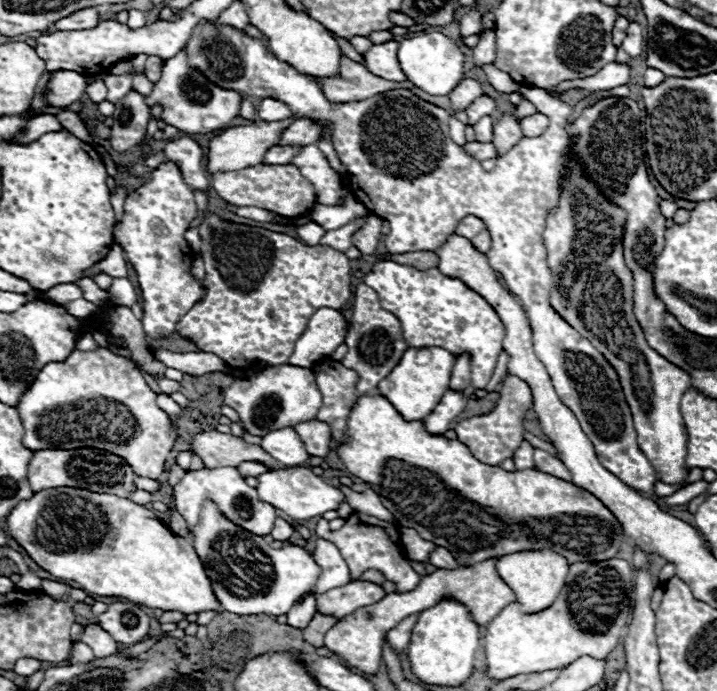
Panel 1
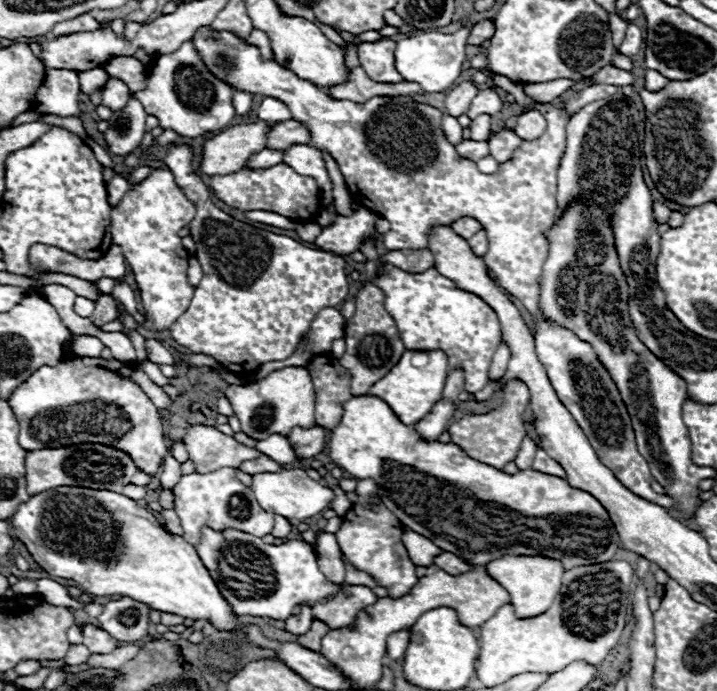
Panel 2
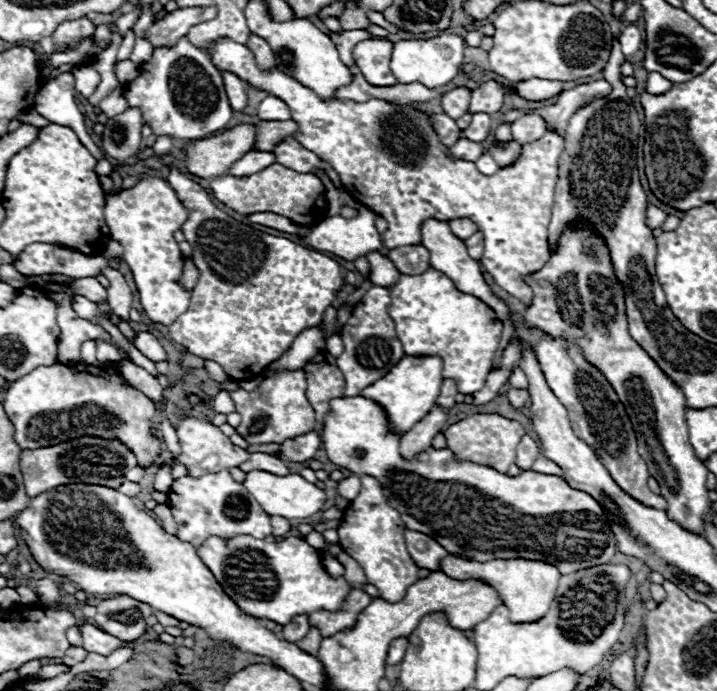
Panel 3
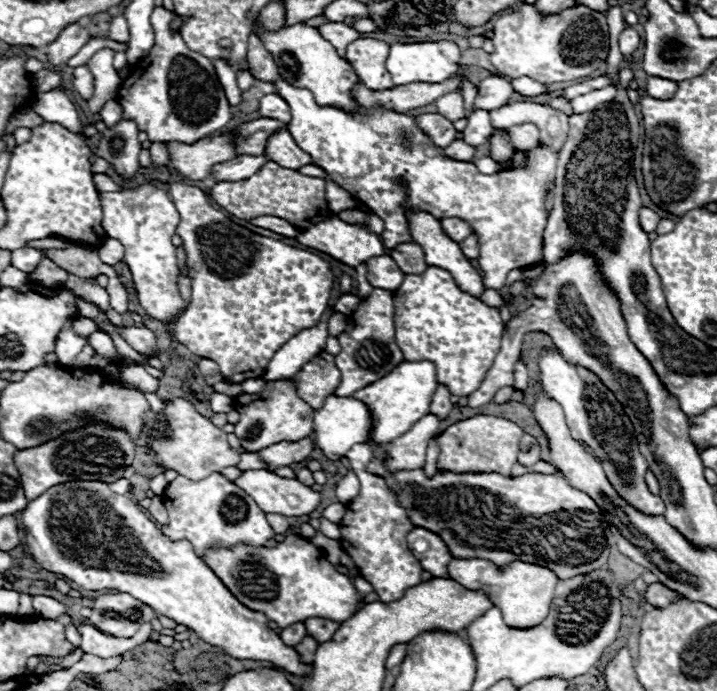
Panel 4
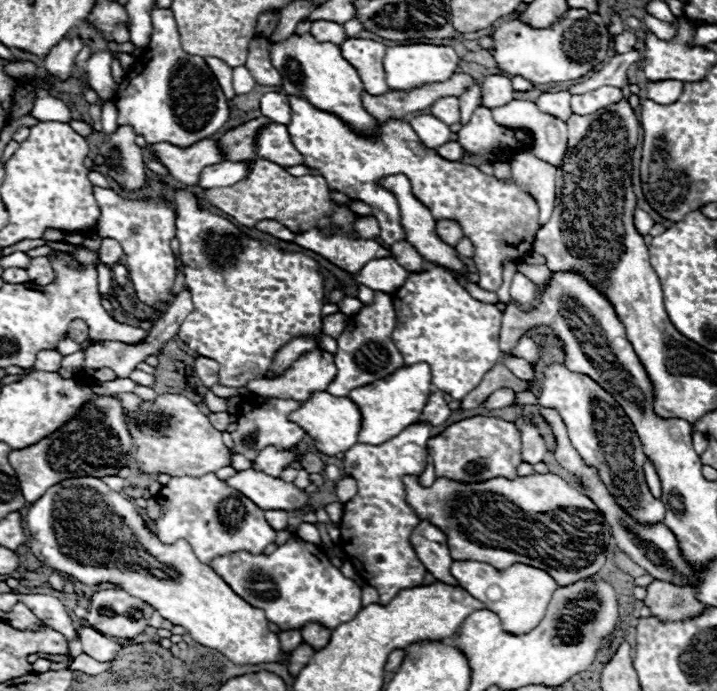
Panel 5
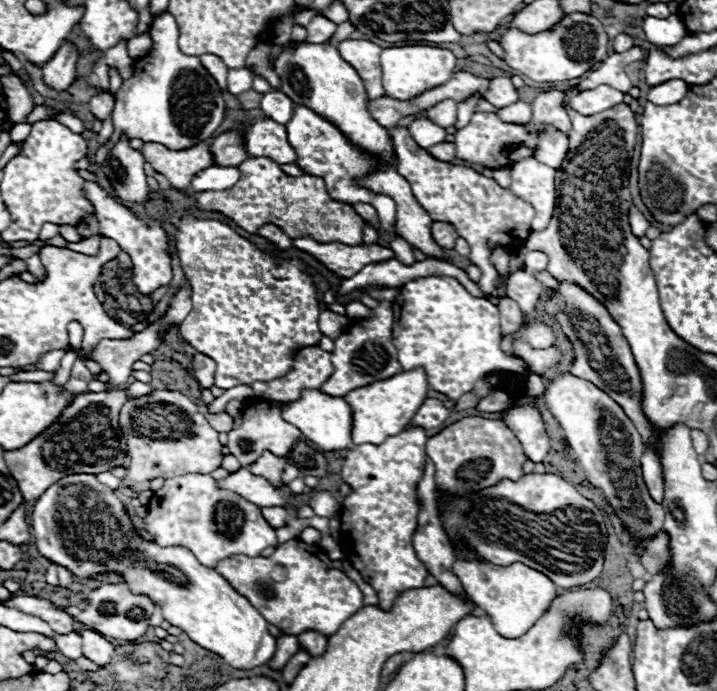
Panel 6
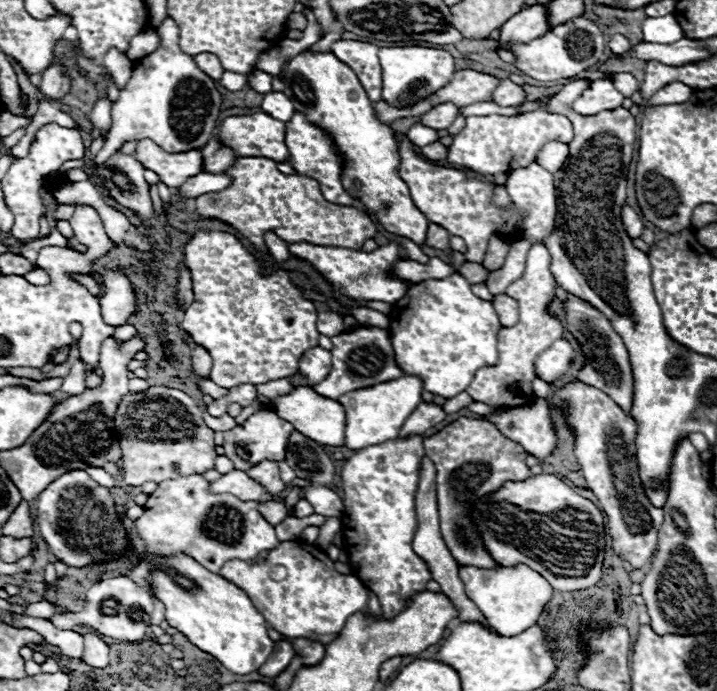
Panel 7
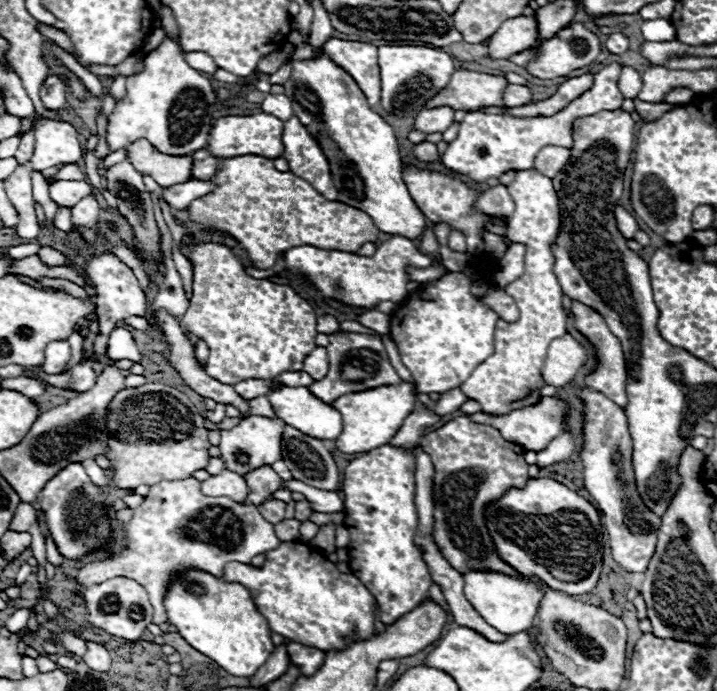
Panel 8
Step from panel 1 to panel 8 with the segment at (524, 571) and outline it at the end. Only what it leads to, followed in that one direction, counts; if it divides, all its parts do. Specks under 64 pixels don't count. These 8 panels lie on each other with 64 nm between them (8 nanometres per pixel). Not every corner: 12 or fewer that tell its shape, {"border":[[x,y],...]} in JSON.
{"border":[[470,570],[464,594],[498,632],[532,626],[542,594],[504,574]]}

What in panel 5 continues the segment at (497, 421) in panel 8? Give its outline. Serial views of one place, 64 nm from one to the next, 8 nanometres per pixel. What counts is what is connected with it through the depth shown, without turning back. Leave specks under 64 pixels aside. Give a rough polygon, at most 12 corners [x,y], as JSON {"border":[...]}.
{"border":[[528,418],[514,424],[520,432],[524,462],[542,462],[546,442]]}

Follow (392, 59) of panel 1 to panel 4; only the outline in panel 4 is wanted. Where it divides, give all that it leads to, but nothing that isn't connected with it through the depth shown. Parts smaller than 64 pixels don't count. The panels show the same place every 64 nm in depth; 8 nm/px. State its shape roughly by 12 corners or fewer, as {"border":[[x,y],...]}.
{"border":[[358,38],[346,60],[370,90],[394,88],[386,70],[390,46]]}

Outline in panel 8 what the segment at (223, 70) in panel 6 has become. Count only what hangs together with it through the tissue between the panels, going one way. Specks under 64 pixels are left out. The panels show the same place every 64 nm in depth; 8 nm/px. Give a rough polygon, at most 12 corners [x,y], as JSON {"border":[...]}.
{"border":[[184,52],[196,70],[216,72],[216,64],[204,52]]}

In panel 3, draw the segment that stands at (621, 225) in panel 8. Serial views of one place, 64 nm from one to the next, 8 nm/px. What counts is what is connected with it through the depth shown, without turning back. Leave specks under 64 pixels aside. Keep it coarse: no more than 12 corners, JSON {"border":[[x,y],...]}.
{"border":[[656,206],[646,208],[646,224],[660,228],[666,212]]}

